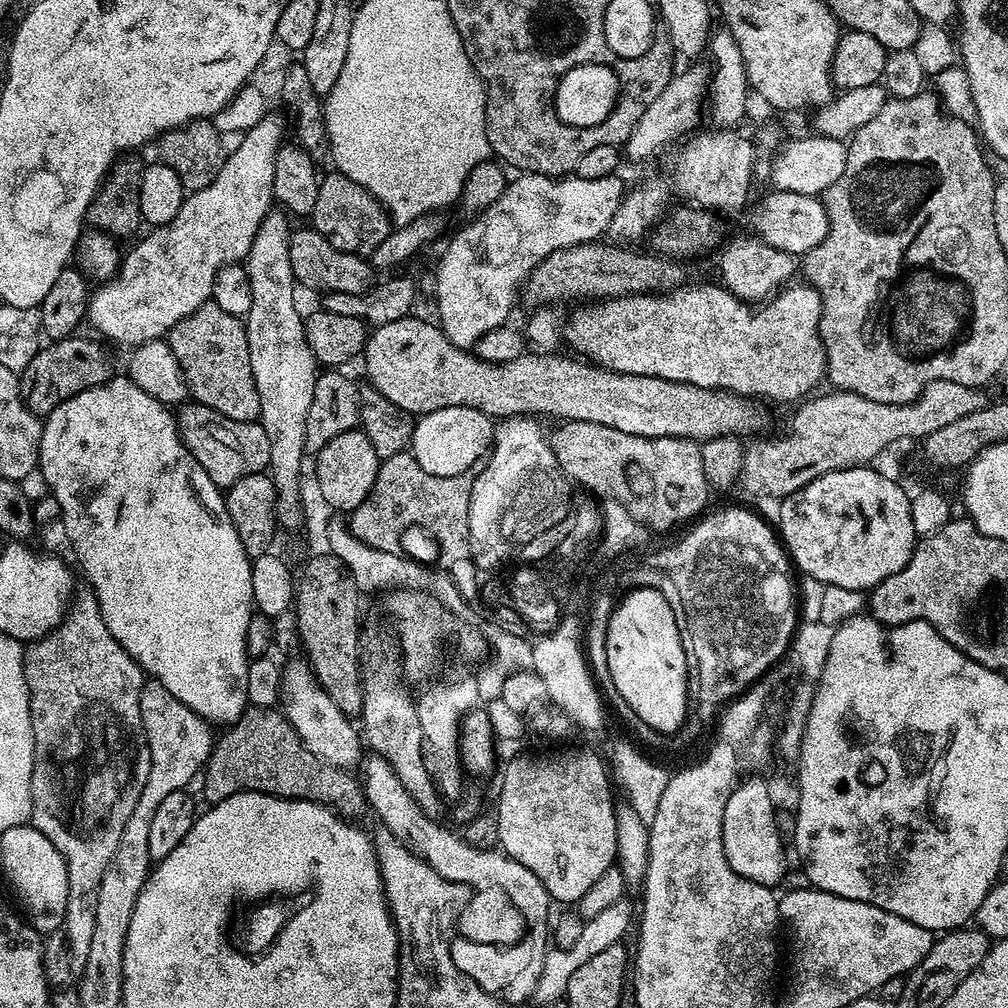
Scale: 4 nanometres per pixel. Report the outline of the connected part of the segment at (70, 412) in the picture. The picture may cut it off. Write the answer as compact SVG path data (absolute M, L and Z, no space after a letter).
M116 374L111 380L93 388L74 394L74 398L66 398L56 409L43 417L40 429L40 462L38 465L51 495L60 507L60 516L64 519L64 532L72 543L72 552L88 579L87 587L96 595L102 618L106 622L106 630L114 634L114 638L144 669L151 679L157 680L178 702L190 706L194 714L208 721L209 725L227 726L234 723L249 707L246 690L246 674L250 657L246 646L246 630L250 626L250 618L254 615L252 603L252 560L246 554L242 542L238 538L238 530L234 530L234 522L230 522L230 514L224 505L224 492L198 466L194 454L180 439L180 429L176 427L175 415L169 405L155 400L146 394L127 375Z

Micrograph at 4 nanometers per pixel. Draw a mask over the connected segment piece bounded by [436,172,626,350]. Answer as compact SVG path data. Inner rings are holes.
M525 172L507 185L496 202L475 218L469 219L469 224L445 246L440 256L440 265L436 268L436 312L440 315L438 323L444 329L446 338L450 338L450 342L459 348L475 349L482 334L509 323L508 315L516 300L518 304L524 281L532 269L538 266L538 262L542 262L542 258L554 254L554 250L559 248L599 241L607 233L626 195L626 187L619 176L612 173L606 178L591 180L575 174L557 178Z

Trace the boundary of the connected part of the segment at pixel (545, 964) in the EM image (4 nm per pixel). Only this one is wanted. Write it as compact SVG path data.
M625 898L614 902L614 906L609 906L607 910L602 910L602 914L594 914L594 918L585 920L582 926L582 934L578 942L569 948L549 947L544 953L542 962L542 974L538 974L538 986L534 986L532 1000L540 1004L556 1004L565 999L570 986L570 978L574 975L574 970L578 970L589 960L595 958L601 950L607 950L609 946L621 943L628 932L628 927L634 924L634 904L631 899Z

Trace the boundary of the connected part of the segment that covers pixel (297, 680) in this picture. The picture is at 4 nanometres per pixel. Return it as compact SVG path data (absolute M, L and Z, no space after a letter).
M300 658L300 660L292 660L289 664L283 665L280 687L282 704L285 704L282 708L284 718L298 734L298 738L306 746L306 750L310 750L310 754L322 758L322 762L330 762L330 766L355 769L355 764L357 763L357 767L362 760L362 755L360 756L362 740L358 735L357 725L355 728L352 725L355 723L350 717L342 710L338 710L338 706L334 706L330 694L326 694L326 690L322 690L307 659Z

